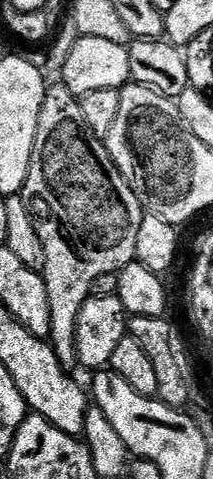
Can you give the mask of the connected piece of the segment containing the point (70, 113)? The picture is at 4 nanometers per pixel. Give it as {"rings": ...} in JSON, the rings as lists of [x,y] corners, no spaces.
{"rings":[[[61,83],[51,84],[47,88],[36,131],[32,163],[20,196],[28,207],[36,235],[40,235],[40,243],[44,243],[44,267],[40,272],[48,287],[48,311],[52,315],[48,340],[56,351],[56,359],[60,359],[66,370],[74,371],[79,368],[76,343],[78,316],[91,296],[92,283],[105,273],[118,273],[135,260],[136,239],[140,235],[144,210],[128,179],[124,179],[112,155],[108,155],[105,140],[96,136],[92,127],[88,127],[81,100]]]}

